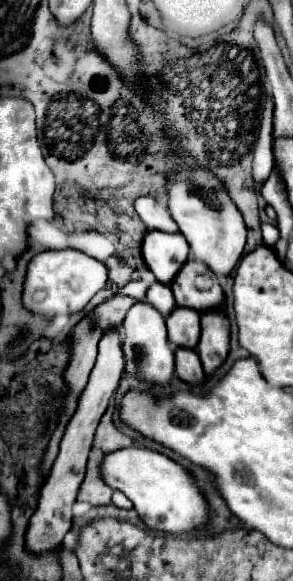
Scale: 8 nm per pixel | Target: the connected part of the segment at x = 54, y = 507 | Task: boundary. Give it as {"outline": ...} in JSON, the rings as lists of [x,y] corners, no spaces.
{"outline":[[[114,327],[114,331],[106,331],[106,335],[102,335],[102,339],[98,343],[98,359],[96,359],[96,365],[94,365],[94,369],[90,373],[90,381],[88,381],[84,393],[82,393],[82,397],[80,397],[76,415],[72,417],[72,421],[66,427],[66,433],[64,433],[62,443],[60,443],[60,453],[58,453],[58,457],[54,461],[50,477],[46,479],[46,483],[44,483],[44,487],[40,491],[38,507],[36,507],[34,515],[30,517],[24,543],[26,543],[26,549],[30,553],[34,553],[34,555],[58,549],[62,545],[64,535],[70,531],[72,505],[74,505],[78,489],[80,489],[80,485],[84,481],[86,459],[88,459],[88,453],[90,453],[90,447],[92,447],[92,441],[94,441],[94,433],[96,433],[96,427],[100,423],[100,417],[104,415],[104,411],[108,407],[108,401],[110,401],[112,393],[118,387],[122,371],[124,371],[122,335]]]}

